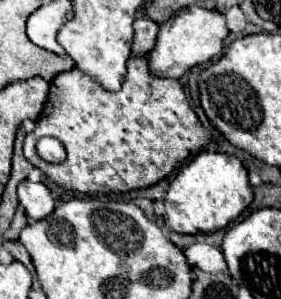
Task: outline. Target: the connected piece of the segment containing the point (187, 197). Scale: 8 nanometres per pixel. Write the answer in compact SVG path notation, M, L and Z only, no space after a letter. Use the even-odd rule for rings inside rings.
M200 152L190 164L182 166L178 176L170 182L166 190L166 198L164 198L164 204L166 204L164 222L170 230L178 234L216 232L216 230L226 228L232 220L236 220L250 206L252 198L254 198L254 192L248 182L248 170L242 166L242 162L236 156L222 154L222 152Z

